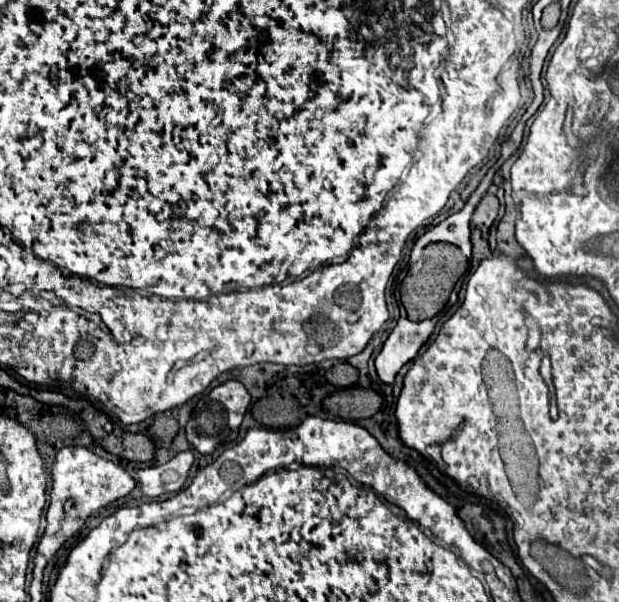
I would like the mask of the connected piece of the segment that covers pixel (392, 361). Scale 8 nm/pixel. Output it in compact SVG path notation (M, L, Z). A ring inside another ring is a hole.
M444 312L422 322L412 322L408 320L406 314L400 316L396 328L390 332L380 354L376 356L376 372L382 382L386 384L394 382L394 376L398 374L398 370L406 362L410 362L418 354L420 346L428 341L428 336L432 334L434 326L437 325Z

